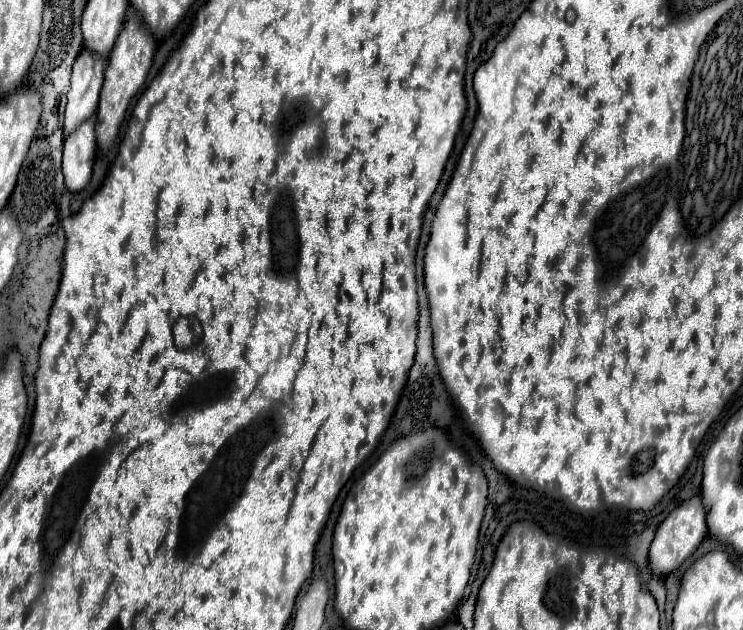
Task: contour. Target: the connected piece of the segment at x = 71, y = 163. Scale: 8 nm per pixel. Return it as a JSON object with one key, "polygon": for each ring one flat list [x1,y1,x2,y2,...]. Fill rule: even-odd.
{"polygon":[[91,116,65,138,63,176,69,192,81,192,89,184,95,152,95,116]]}

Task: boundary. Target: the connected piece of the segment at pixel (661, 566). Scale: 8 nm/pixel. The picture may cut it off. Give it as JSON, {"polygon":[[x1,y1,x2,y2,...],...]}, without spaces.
{"polygon":[[693,496,693,498,685,500,683,504,679,504,659,524,659,528,655,532,655,538,651,542,651,548,649,548,649,564,651,564,653,574,667,576,669,572,679,568,695,552,695,548,707,536,707,514,709,514,709,508,703,504,701,496]]}

